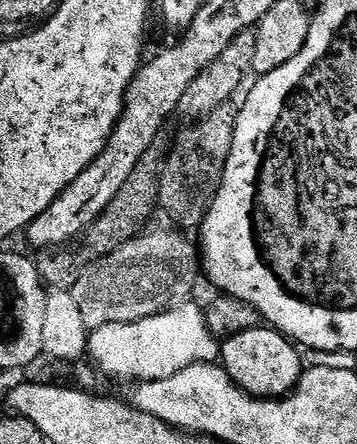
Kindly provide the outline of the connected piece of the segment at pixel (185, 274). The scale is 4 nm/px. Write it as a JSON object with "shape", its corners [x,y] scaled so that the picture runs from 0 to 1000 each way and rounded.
{"shape":[[[490,514],[476,516],[403,523],[317,570],[297,572],[283,586],[249,595],[249,604],[227,613],[227,631],[216,631],[196,658],[204,676],[216,676],[227,691],[227,712],[238,718],[246,745],[283,739],[294,730],[361,730],[406,721],[417,712],[459,707],[538,669],[546,633],[563,626],[563,563],[549,547],[543,554],[524,538],[532,534],[521,525]]]}

